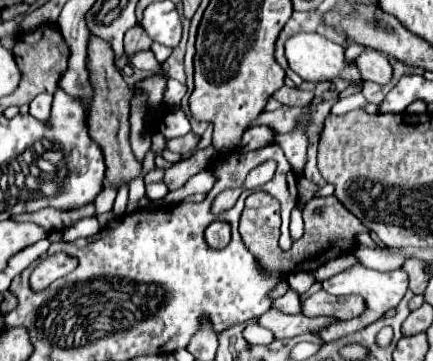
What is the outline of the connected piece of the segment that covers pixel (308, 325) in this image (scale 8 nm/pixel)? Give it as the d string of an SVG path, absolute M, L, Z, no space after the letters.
M269 309L259 317L259 325L273 331L277 339L283 337L297 337L307 333L319 333L321 329L327 329L331 323L335 323L335 317L305 317L305 315L283 315L275 309Z

